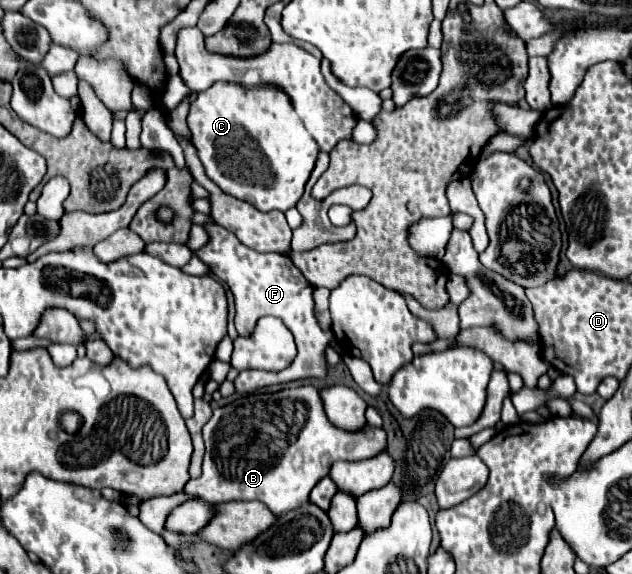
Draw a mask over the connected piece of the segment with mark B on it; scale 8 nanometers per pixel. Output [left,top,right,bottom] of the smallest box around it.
[183,386,387,516]

